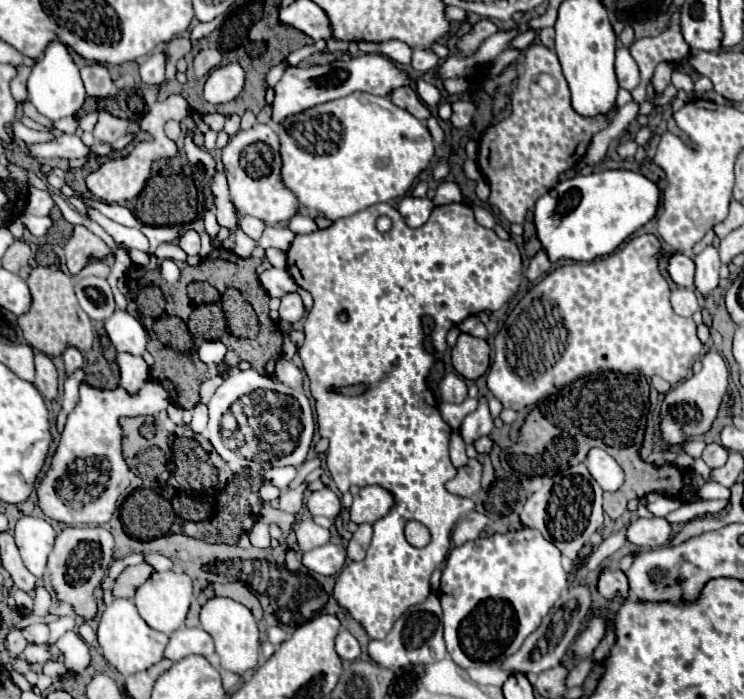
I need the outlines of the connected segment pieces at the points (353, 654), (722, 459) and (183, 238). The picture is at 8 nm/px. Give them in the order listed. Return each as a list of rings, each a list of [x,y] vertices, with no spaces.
[[[340,629],[338,635],[336,635],[336,653],[340,655],[342,661],[346,659],[356,659],[360,655],[360,645],[358,641],[346,631],[346,629]]]
[[[708,445],[708,447],[704,447],[704,453],[702,453],[704,463],[712,469],[722,467],[726,463],[726,457],[728,457],[728,451],[720,445]]]
[[[184,231],[178,239],[178,245],[182,247],[182,251],[186,251],[188,255],[198,255],[200,253],[200,237],[196,231]]]

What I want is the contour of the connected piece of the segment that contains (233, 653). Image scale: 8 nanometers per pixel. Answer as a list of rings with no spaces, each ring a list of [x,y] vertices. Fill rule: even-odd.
[[[228,597],[210,599],[200,611],[200,625],[208,631],[216,643],[216,653],[220,657],[220,667],[236,675],[244,675],[250,669],[258,667],[260,655],[260,631],[254,615],[242,605]]]

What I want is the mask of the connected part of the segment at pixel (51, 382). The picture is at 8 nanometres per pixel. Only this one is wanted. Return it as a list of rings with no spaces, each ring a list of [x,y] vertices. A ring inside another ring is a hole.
[[[41,352],[35,353],[34,363],[34,385],[36,385],[36,389],[46,399],[58,397],[58,375],[56,375],[56,369],[54,369],[54,364],[50,361],[50,357]]]

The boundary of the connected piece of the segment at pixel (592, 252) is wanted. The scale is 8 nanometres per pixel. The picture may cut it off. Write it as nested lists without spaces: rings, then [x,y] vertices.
[[[596,171],[590,175],[576,175],[558,183],[552,191],[544,193],[534,207],[536,235],[544,247],[544,253],[552,263],[560,259],[572,261],[594,261],[596,257],[606,257],[618,249],[636,229],[646,225],[658,207],[658,187],[640,173],[632,171]]]

